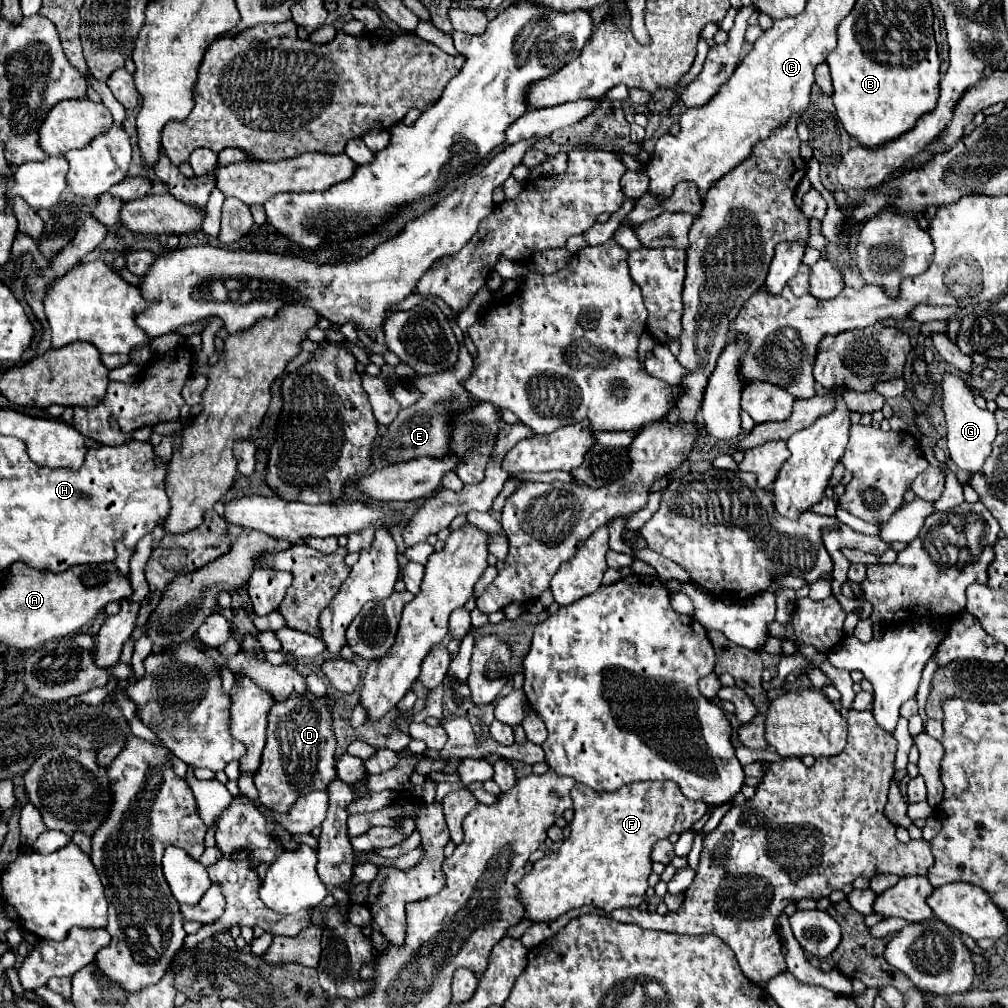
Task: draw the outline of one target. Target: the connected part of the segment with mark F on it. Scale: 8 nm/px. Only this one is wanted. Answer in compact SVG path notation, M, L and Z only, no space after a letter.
M672 781L630 783L614 793L574 787L570 797L574 801L570 837L558 853L538 859L534 871L518 883L526 917L536 923L552 921L582 905L594 905L606 913L620 907L638 907L648 889L654 843L692 827L708 809L706 803L684 797Z

